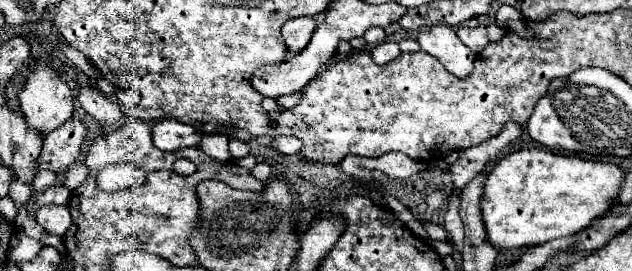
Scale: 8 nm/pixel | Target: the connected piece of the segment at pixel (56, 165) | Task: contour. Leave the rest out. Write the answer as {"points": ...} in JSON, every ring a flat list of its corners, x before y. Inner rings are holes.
{"points":[[78,117,68,119,64,127,50,131,44,135,44,145,40,159,36,161,36,169,48,169,52,173,60,173,74,165,82,153,82,143,86,139,86,123]]}

